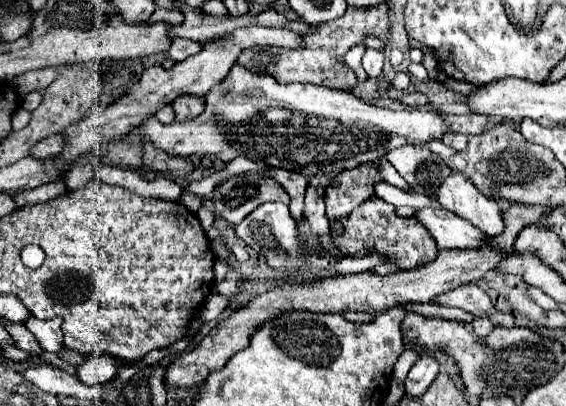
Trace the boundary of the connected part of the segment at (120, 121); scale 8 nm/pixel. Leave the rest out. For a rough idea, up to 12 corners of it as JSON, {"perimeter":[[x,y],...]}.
{"perimeter":[[271,27],[235,29],[171,71],[149,67],[103,111],[61,132],[71,159],[129,135],[183,93],[207,95],[239,51],[303,47]]}

